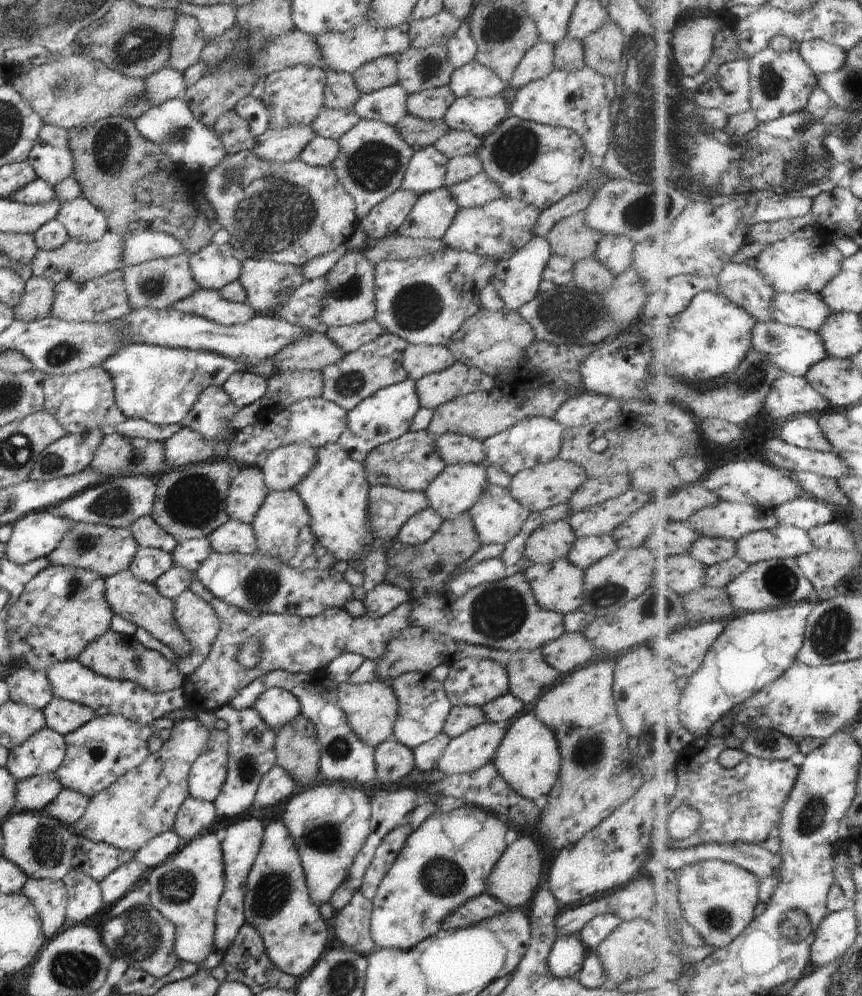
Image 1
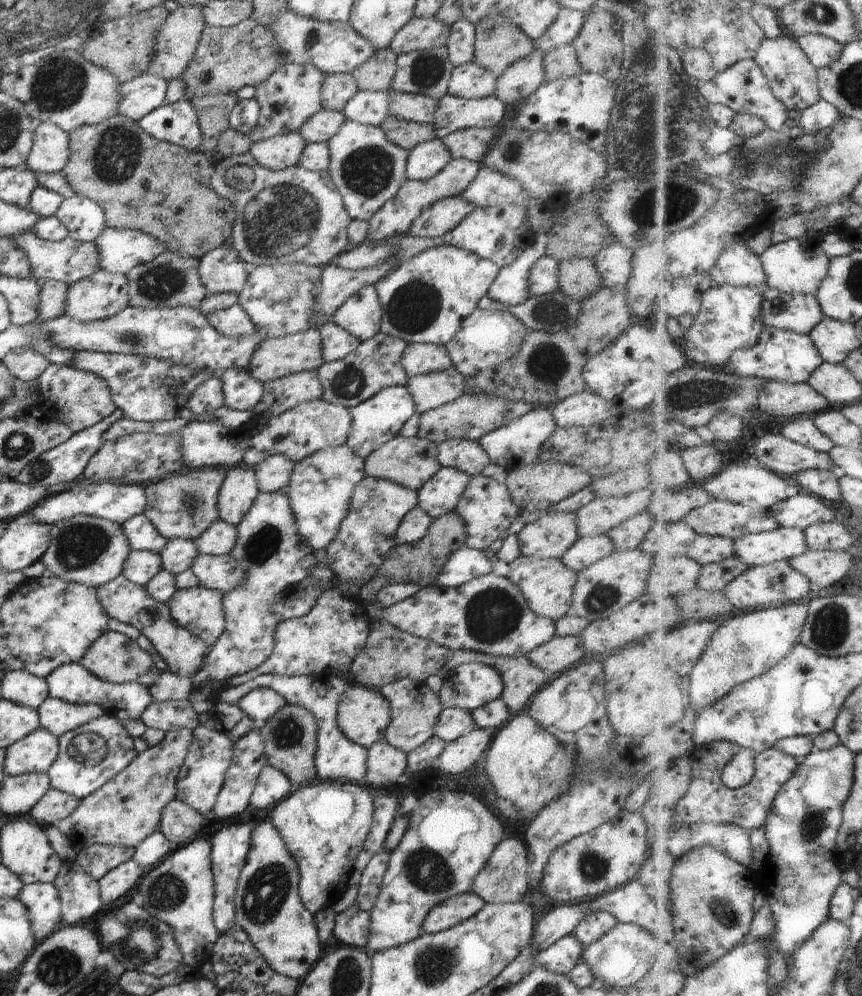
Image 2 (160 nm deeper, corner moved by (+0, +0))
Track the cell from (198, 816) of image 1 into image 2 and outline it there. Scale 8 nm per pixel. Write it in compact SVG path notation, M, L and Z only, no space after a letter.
M175 799L168 802L166 808L162 810L158 831L168 838L173 847L184 846L188 840L193 840L193 837L202 830L204 822L208 820L186 802Z

